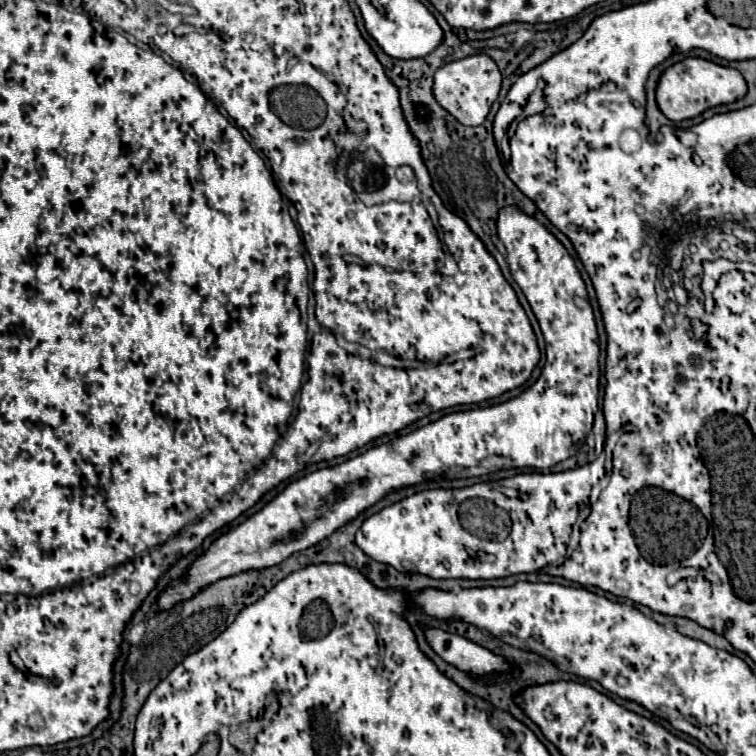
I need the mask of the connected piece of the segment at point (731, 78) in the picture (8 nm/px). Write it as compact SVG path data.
M687 57L663 71L663 75L659 77L655 97L657 97L657 105L661 113L667 119L683 121L683 119L697 117L709 107L741 99L745 93L747 93L747 83L737 69L723 67L723 65L717 65L707 59L699 59L699 57Z

